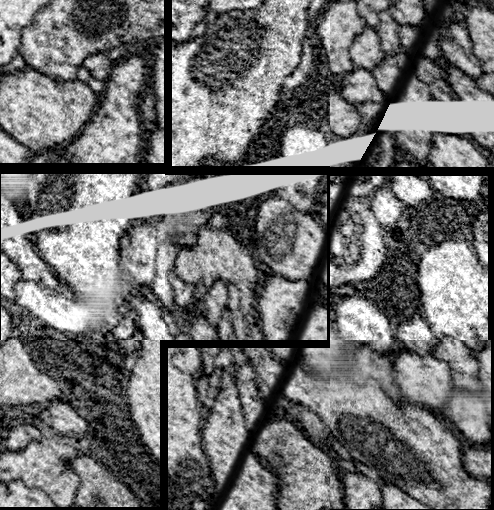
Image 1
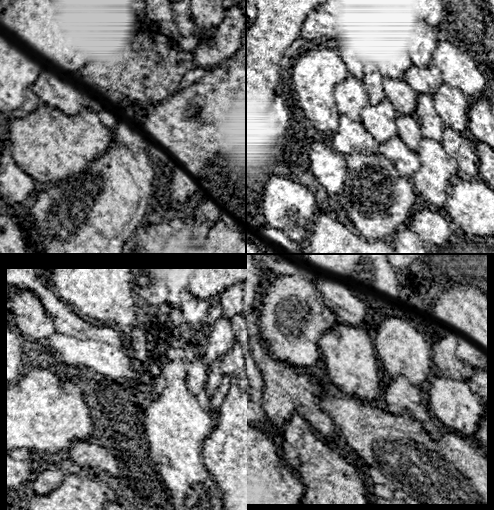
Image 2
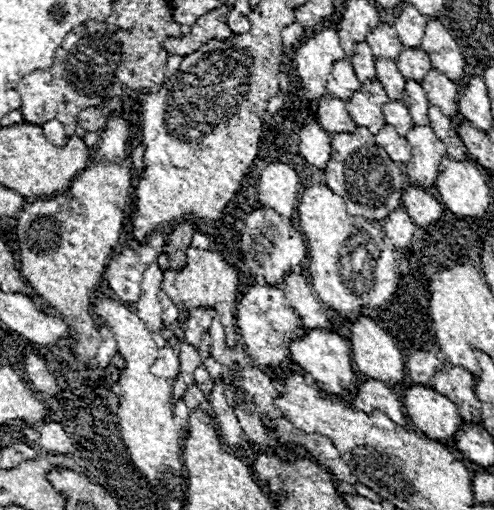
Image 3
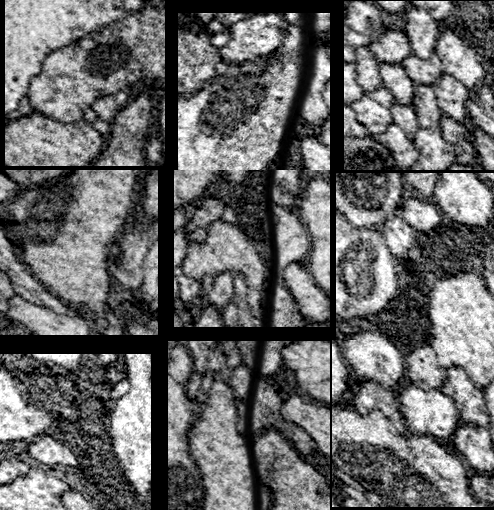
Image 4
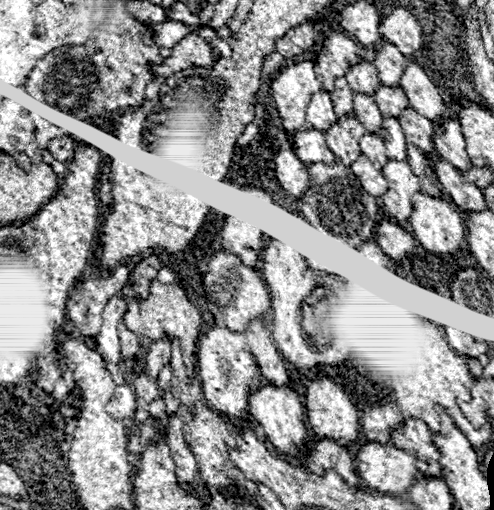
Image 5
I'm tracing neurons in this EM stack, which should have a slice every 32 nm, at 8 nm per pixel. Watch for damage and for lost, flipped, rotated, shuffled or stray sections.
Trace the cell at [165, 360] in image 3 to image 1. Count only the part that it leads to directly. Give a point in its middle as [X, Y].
[189, 359]

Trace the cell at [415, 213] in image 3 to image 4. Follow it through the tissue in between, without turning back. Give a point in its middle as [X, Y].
[424, 217]

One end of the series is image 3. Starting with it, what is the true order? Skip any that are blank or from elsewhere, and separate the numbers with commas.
3, 5, 1, 4, 2

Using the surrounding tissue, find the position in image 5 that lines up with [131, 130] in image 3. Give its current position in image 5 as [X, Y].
[99, 165]

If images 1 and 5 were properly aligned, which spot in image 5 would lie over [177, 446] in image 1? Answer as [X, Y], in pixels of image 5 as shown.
[107, 495]

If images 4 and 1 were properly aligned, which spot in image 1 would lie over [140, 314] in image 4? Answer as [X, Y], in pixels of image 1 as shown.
[153, 306]

